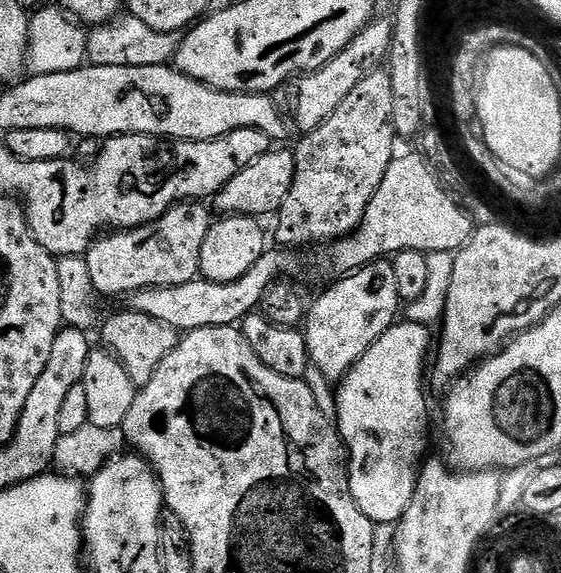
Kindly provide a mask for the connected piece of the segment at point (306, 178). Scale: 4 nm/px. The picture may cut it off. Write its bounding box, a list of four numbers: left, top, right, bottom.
[275,71,397,251]

